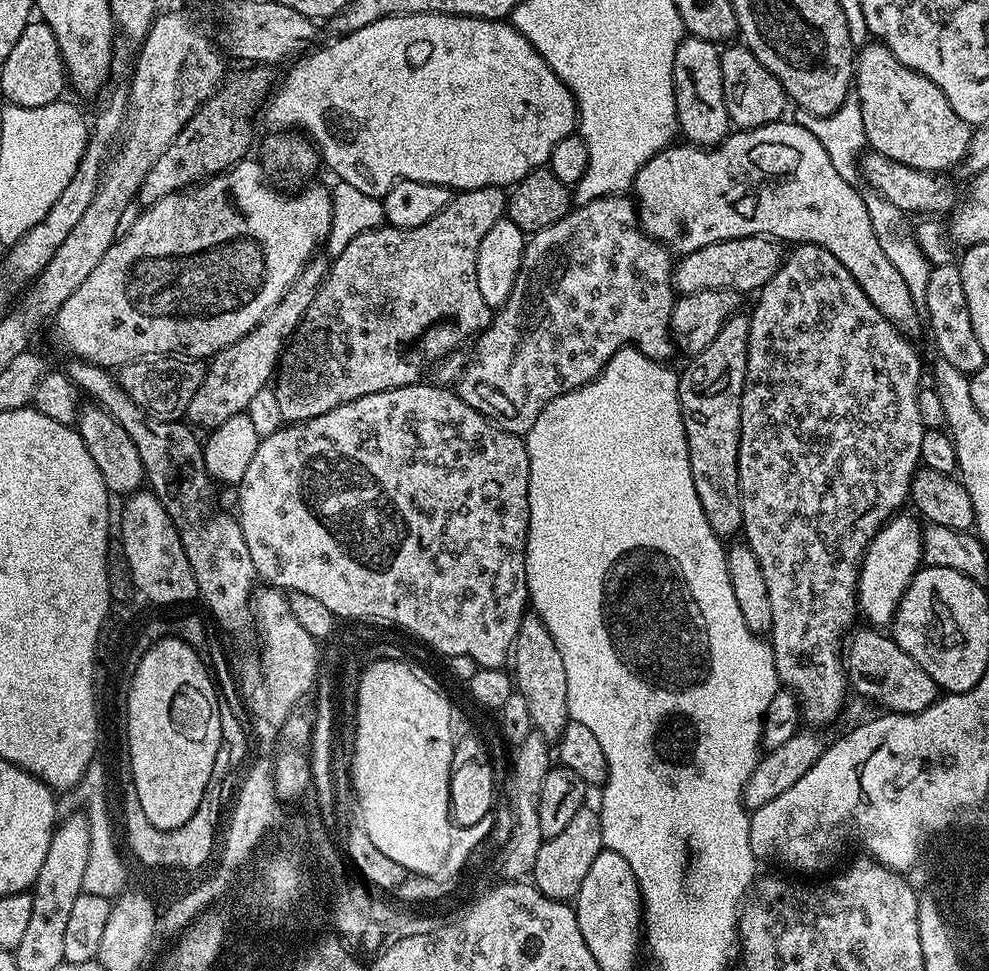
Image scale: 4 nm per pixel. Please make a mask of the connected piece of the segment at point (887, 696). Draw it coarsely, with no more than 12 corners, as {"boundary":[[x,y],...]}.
{"boundary":[[855,629],[845,669],[856,691],[891,712],[940,696],[889,635]]}

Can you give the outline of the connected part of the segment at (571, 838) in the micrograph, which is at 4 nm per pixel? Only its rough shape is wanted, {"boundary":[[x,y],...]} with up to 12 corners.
{"boundary":[[580,808],[543,841],[530,876],[550,900],[580,891],[604,850],[600,815]]}

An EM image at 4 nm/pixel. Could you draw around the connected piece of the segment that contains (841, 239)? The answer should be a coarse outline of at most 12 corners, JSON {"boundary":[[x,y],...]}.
{"boundary":[[781,118],[788,182],[724,194],[738,130],[638,170],[640,227],[673,254],[762,236],[822,246],[875,291],[882,246],[855,183]]}

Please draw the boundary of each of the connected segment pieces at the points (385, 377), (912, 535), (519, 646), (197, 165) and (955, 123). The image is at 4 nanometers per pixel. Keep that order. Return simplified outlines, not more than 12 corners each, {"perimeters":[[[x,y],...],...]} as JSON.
{"perimeters":[[[504,188],[328,264],[274,376],[285,421],[421,383],[492,322]],[[897,514],[868,543],[859,615],[891,625],[924,560],[921,521]],[[540,616],[522,618],[514,688],[533,729],[570,723],[566,666]],[[271,67],[231,73],[154,162],[141,205],[249,155]],[[885,44],[854,60],[873,153],[955,169],[973,129]]]}

